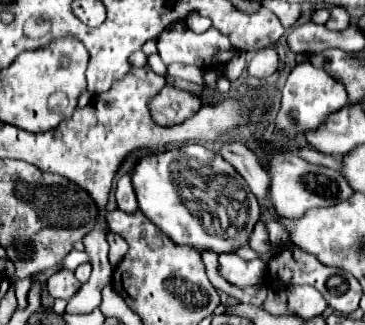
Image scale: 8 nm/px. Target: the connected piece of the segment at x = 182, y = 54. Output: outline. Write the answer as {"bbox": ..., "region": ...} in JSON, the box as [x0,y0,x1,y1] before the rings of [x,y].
{"bbox":[157,21,235,69],"region":[[[183,21],[171,23],[163,31],[163,35],[159,35],[157,49],[165,65],[183,63],[197,65],[203,69],[221,67],[229,63],[235,55],[235,49],[231,47],[229,39],[219,35],[215,27],[197,35],[191,29],[185,29]]]}

